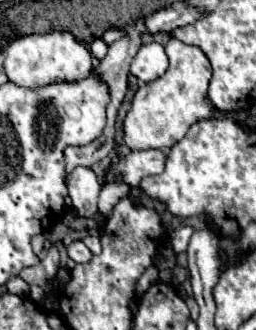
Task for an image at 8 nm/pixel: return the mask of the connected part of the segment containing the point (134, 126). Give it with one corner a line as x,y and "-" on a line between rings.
172,37
166,43
166,55
170,59
168,71
160,79
138,87
132,107
124,119
124,143
130,149
166,151
186,135
192,123
200,119
208,119
216,111
206,99
212,71
210,71
210,61
202,53
202,49
194,45
186,45

